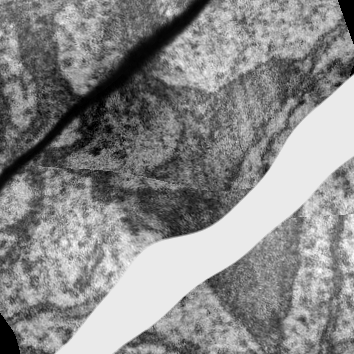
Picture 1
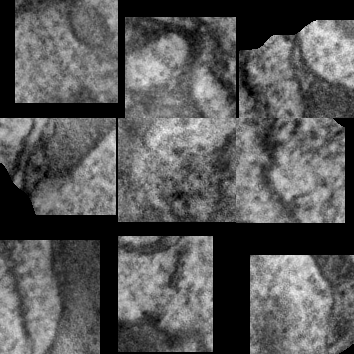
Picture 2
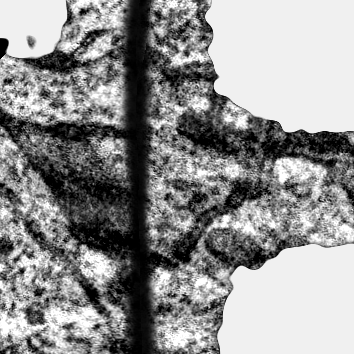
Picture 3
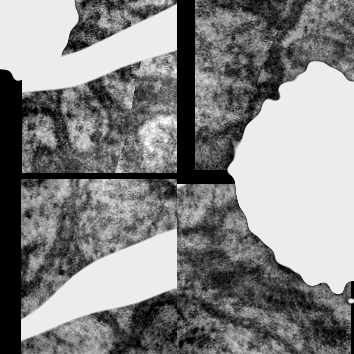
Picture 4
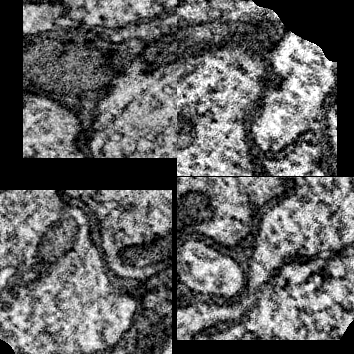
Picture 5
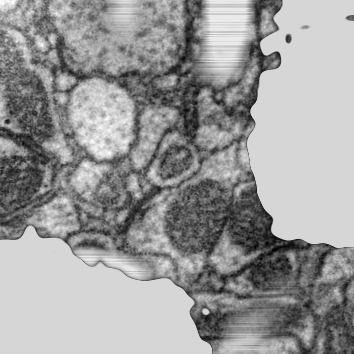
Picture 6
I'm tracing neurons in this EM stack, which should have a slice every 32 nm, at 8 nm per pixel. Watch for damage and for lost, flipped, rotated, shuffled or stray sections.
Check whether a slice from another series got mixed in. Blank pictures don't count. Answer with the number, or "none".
6

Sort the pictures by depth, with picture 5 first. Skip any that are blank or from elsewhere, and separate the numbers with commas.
5, 4, 3, 2, 1

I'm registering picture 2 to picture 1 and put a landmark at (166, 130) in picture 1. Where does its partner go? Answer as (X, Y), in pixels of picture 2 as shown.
(149, 195)

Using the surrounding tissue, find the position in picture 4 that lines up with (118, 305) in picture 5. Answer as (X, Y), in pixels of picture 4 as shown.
(153, 138)

